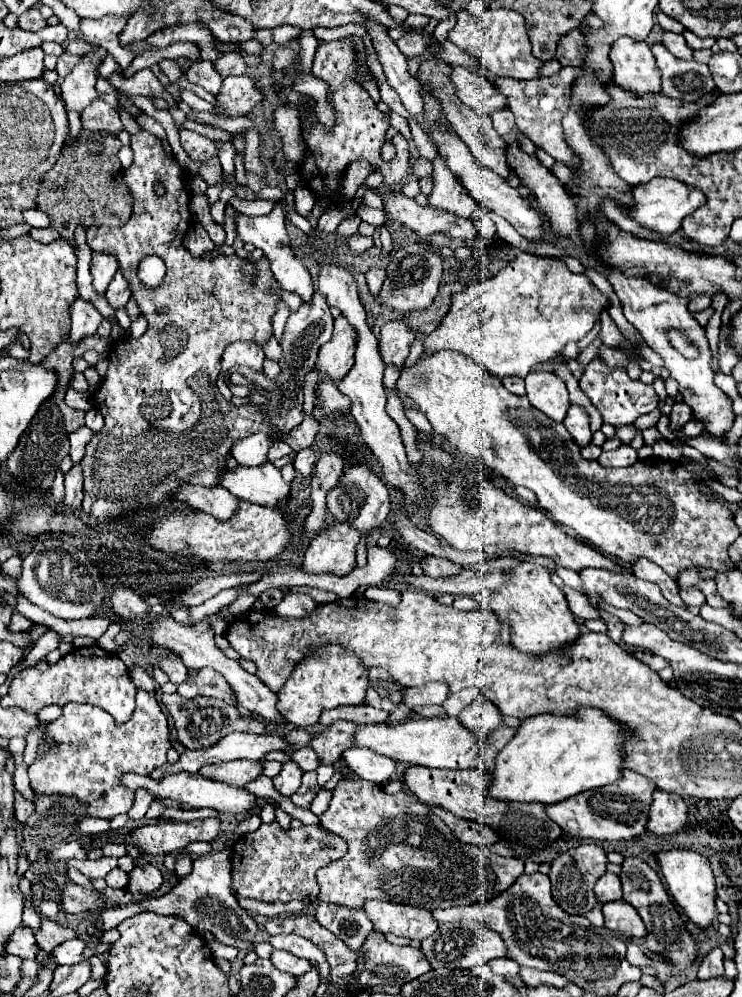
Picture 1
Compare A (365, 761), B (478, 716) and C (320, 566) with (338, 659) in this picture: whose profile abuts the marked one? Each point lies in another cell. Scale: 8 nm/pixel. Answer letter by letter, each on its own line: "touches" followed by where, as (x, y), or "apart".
A: apart
B: apart
C: apart

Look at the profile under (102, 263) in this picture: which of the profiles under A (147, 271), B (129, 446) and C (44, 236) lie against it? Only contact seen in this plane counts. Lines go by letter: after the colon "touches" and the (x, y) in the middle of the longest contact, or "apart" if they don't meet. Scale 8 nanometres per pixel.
A: apart
B: touches (111, 254)
C: apart

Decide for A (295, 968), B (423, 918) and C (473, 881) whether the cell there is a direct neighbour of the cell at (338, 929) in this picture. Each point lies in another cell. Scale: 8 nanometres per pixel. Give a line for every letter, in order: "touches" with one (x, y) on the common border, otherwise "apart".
A: apart
B: touches (368, 917)
C: touches (340, 904)

